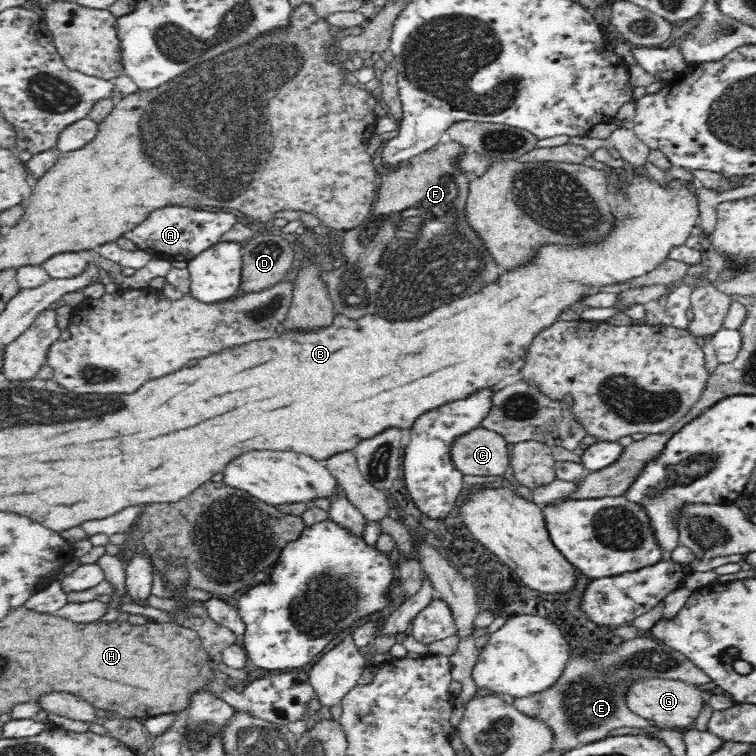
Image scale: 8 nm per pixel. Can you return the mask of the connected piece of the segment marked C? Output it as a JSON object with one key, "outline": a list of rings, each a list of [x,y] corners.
{"outline":[[[476,427],[451,445],[456,470],[470,476],[505,476],[511,466],[510,444],[502,435]]]}

